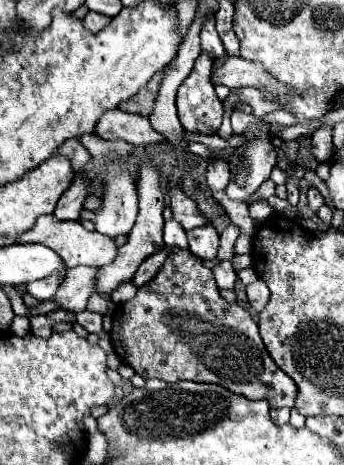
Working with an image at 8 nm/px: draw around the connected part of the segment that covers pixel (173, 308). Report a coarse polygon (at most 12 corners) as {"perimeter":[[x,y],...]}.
{"perimeter":[[169,248],[117,306],[145,380],[223,384],[293,408],[297,384],[213,270]]}

